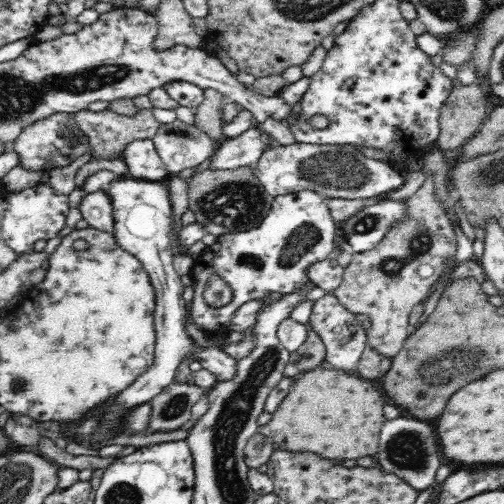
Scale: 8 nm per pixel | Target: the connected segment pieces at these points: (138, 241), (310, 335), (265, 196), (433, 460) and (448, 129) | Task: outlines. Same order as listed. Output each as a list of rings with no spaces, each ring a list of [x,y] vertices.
[[[114,175],[103,188],[109,198],[114,219],[113,235],[118,246],[134,255],[148,275],[154,291],[156,291],[156,306],[154,313],[155,345],[152,366],[149,366],[130,386],[118,394],[112,408],[102,418],[101,434],[98,437],[88,437],[82,445],[89,447],[89,442],[114,438],[120,428],[121,414],[130,407],[151,401],[169,384],[175,382],[174,374],[182,362],[194,361],[201,368],[216,375],[218,379],[229,379],[234,374],[235,359],[224,354],[218,346],[202,346],[188,333],[189,304],[184,301],[183,282],[174,267],[175,252],[172,250],[173,214],[169,197],[169,189],[165,180],[146,181],[135,179],[128,175]]]
[[[309,326],[304,344],[288,357],[288,364],[284,366],[284,374],[281,379],[294,378],[304,371],[318,366],[325,358],[325,344],[322,337]]]
[[[236,168],[236,170],[206,169],[197,172],[187,180],[188,210],[193,212],[195,222],[204,227],[206,234],[221,237],[226,234],[244,233],[257,228],[268,214],[273,197],[259,183],[254,168]]]
[[[396,418],[396,420],[386,422],[382,426],[382,432],[380,432],[380,450],[376,452],[378,464],[382,466],[384,471],[398,475],[419,492],[430,486],[438,487],[438,485],[431,484],[434,484],[436,470],[442,464],[440,450],[438,450],[436,440],[434,440],[436,438],[434,430],[428,424],[430,422],[417,418],[414,420]]]
[[[457,85],[440,107],[436,140],[440,150],[461,148],[482,126],[491,106],[478,85]]]

